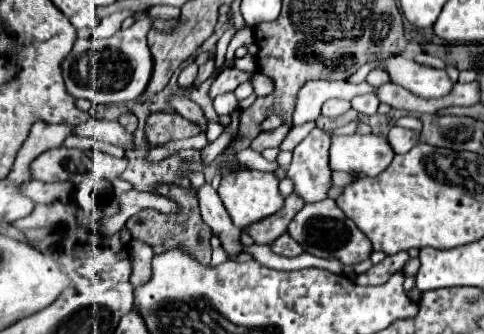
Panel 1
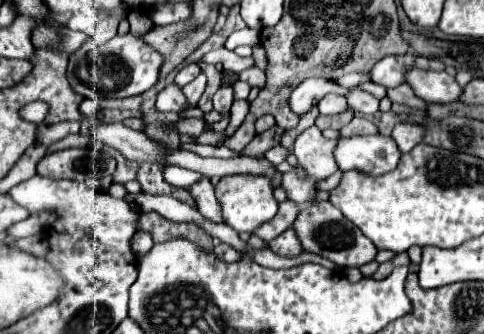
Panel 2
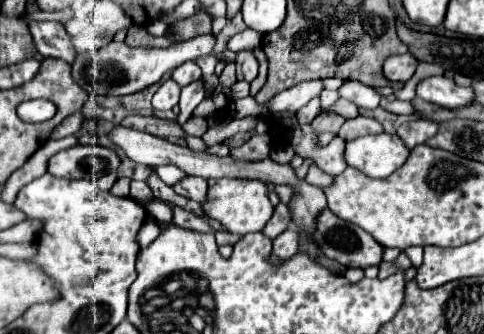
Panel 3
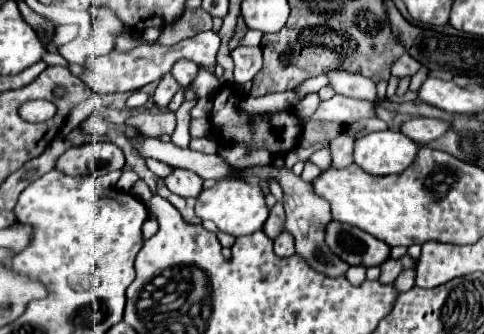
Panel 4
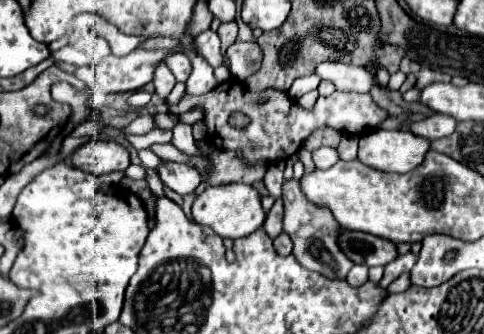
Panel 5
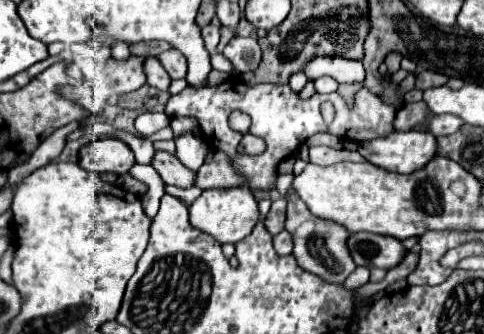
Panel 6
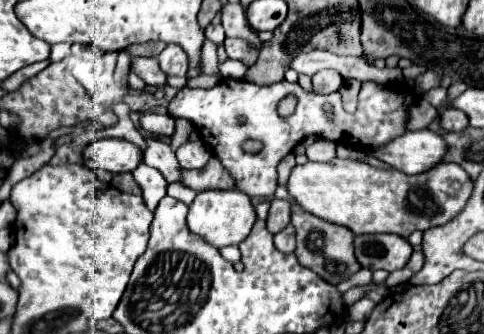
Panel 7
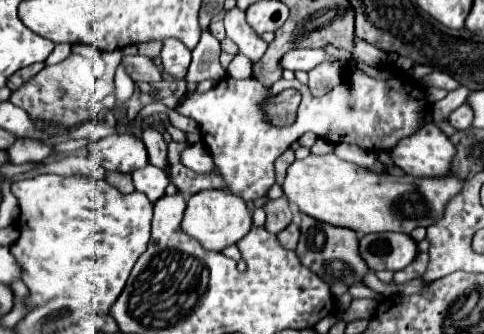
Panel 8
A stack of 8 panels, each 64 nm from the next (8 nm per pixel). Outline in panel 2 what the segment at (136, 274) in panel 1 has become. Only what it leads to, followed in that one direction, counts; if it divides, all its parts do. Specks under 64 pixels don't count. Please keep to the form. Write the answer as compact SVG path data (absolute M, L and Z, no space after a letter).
M138 232L136 236L132 236L132 250L136 252L136 258L138 262L144 258L144 254L148 254L148 248L152 248L152 236L150 234L144 234L144 232Z

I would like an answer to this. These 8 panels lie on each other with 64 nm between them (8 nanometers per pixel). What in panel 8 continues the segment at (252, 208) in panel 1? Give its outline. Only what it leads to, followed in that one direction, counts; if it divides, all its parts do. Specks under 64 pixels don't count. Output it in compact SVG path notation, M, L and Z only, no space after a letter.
M202 190L196 192L190 200L188 200L188 208L184 212L184 220L182 220L182 230L196 238L204 248L208 250L224 250L226 246L236 244L238 240L242 240L252 228L252 212L248 210L246 202L228 192L228 190Z

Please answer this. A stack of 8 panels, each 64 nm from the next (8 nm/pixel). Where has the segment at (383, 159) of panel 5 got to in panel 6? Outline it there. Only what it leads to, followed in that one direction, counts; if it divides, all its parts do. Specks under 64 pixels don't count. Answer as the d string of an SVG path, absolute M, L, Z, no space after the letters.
M422 130L392 132L384 138L362 142L358 152L378 168L410 174L436 156L436 138Z

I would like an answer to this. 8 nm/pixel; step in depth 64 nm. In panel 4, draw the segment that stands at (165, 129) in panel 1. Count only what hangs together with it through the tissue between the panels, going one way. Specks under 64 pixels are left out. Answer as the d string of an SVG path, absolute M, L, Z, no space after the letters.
M208 117L192 119L190 121L190 134L192 137L203 138L208 132L208 126L211 126Z

